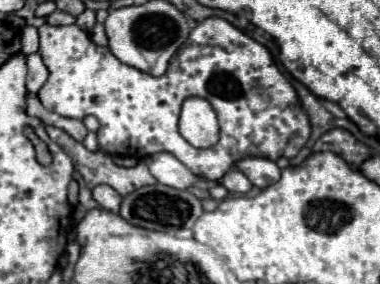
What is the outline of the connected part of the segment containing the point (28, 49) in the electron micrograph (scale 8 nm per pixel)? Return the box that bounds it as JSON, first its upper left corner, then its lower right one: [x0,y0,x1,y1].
[21,26,39,56]

